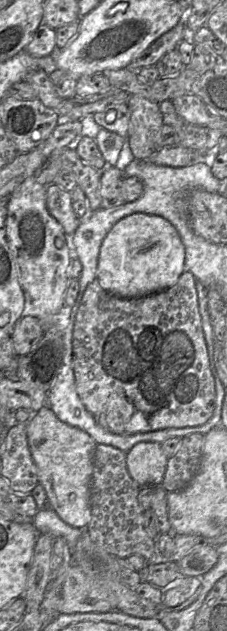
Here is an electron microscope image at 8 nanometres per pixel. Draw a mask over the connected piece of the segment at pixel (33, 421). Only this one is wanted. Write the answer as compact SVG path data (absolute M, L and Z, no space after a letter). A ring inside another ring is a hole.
M44 406L37 412L30 411L27 435L30 452L38 469L39 483L43 485L47 494L47 504L68 525L86 528L91 520L90 488L93 454L97 443L85 431L62 422L49 406Z

